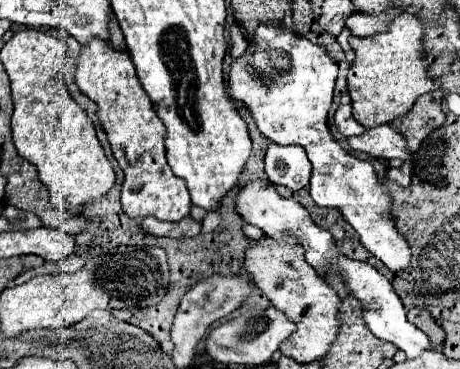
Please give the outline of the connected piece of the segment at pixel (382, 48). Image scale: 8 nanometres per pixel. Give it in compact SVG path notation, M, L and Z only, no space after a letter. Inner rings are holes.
M412 13L396 15L384 33L370 37L352 35L350 47L356 59L348 71L348 93L352 97L354 119L366 129L406 115L420 95L438 89L422 63L422 21Z

